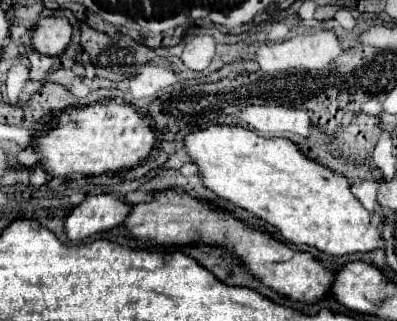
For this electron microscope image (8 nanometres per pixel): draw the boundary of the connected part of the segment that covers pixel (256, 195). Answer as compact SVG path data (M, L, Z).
M209 126L205 130L187 134L183 138L183 150L199 168L197 174L203 186L213 190L217 196L229 200L231 204L245 208L253 216L273 224L287 242L313 246L333 256L369 252L379 248L381 236L377 228L371 226L371 212L365 210L361 202L351 194L347 178L305 156L303 150L289 138L267 140L241 126Z

